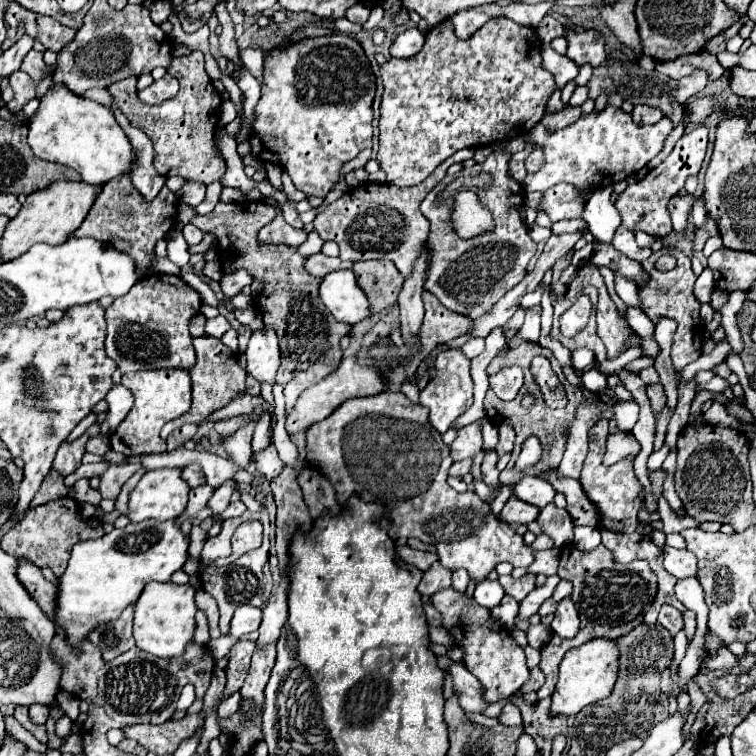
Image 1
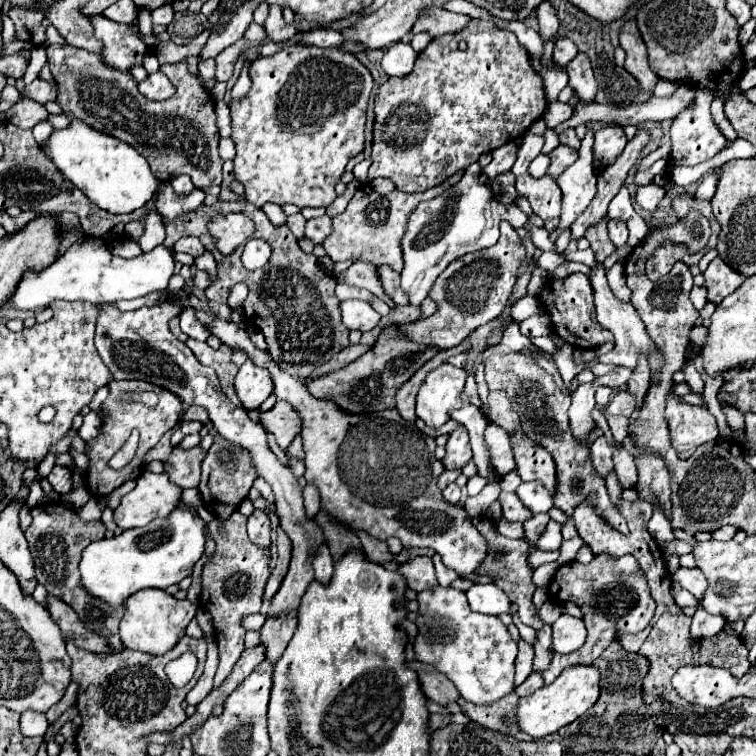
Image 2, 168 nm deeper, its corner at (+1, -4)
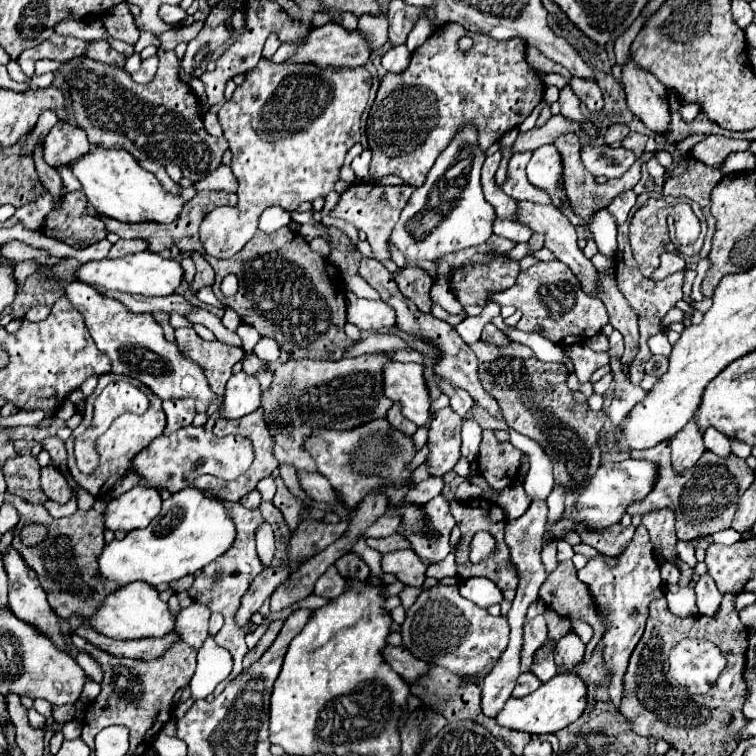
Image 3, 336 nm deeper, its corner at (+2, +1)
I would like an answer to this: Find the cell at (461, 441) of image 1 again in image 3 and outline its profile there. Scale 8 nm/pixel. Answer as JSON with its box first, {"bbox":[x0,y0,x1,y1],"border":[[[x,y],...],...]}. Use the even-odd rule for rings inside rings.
{"bbox":[430,410,462,476],"border":[[[438,410],[430,420],[430,474],[444,476],[460,460],[460,428],[462,418],[452,410]]]}

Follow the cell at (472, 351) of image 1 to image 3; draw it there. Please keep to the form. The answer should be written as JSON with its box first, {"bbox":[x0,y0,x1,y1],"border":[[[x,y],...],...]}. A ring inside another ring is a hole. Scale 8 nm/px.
{"bbox":[392,350,426,364],"border":[[[396,350],[396,352],[392,352],[392,354],[394,354],[396,362],[414,362],[424,364],[424,360],[426,360],[426,356],[420,354],[420,352],[416,352],[416,350]]]}

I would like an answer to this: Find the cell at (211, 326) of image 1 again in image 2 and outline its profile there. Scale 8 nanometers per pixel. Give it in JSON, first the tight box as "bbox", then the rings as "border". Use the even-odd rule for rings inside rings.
{"bbox":[181,309,209,341],"border":[[[187,309],[181,315],[181,331],[197,341],[205,341],[209,337],[209,333],[205,333],[205,325],[201,325],[197,319],[193,319],[193,311]]]}

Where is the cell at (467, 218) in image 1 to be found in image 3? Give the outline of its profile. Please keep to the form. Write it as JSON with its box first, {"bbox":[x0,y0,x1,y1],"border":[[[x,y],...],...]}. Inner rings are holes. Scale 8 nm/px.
{"bbox":[390,126,496,266],"border":[[[472,126],[458,132],[450,146],[438,156],[426,182],[410,196],[390,236],[390,242],[404,254],[408,264],[416,266],[420,260],[438,262],[446,254],[480,246],[492,236],[496,212],[482,192],[480,168],[484,158],[486,156],[478,148],[476,130]]]}

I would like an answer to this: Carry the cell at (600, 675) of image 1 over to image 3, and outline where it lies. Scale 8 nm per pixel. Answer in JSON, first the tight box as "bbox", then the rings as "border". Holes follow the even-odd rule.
{"bbox":[496,672,588,734],"border":[[[572,672],[556,674],[554,678],[544,682],[536,692],[528,694],[526,698],[510,698],[506,702],[506,706],[496,714],[496,722],[500,726],[512,728],[512,730],[522,730],[522,732],[532,732],[532,734],[558,732],[558,730],[566,728],[568,724],[572,724],[584,712],[586,702],[588,702],[586,686],[588,684]]]}

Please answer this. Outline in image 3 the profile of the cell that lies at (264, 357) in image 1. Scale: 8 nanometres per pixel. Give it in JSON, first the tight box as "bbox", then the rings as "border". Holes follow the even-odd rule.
{"bbox":[224,372,260,418],"border":[[[238,372],[226,382],[224,418],[242,418],[260,406],[260,384],[256,376]]]}

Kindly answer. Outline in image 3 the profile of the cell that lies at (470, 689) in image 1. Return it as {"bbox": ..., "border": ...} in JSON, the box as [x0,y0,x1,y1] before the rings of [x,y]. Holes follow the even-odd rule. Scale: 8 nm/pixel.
{"bbox":[382,646,428,682],"border":[[[386,646],[382,650],[382,656],[392,666],[392,670],[396,670],[406,682],[416,680],[416,676],[420,676],[420,672],[428,670],[428,662],[414,658],[408,652],[408,648],[402,648],[402,646]]]}

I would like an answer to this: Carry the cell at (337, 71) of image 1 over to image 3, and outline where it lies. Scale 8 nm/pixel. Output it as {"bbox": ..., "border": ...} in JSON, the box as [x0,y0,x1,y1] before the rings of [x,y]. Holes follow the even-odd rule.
{"bbox":[200,58,372,258],"border":[[[260,58],[260,62],[246,74],[244,82],[240,86],[236,86],[232,98],[228,102],[224,102],[224,106],[218,112],[220,124],[224,128],[224,138],[228,140],[230,152],[232,152],[230,168],[232,168],[234,176],[238,178],[238,192],[236,192],[238,194],[238,204],[236,204],[236,208],[214,208],[210,214],[204,216],[204,220],[200,224],[200,240],[202,240],[204,250],[210,256],[214,256],[214,258],[232,258],[256,234],[258,218],[268,206],[282,206],[284,210],[294,212],[300,202],[312,202],[316,198],[326,198],[328,192],[334,190],[334,184],[340,180],[338,174],[340,174],[346,152],[360,140],[360,132],[358,132],[360,130],[360,116],[362,116],[362,112],[366,108],[366,102],[368,102],[370,84],[372,84],[372,80],[370,80],[370,72],[366,70],[366,66],[360,66],[360,68],[320,68],[316,64],[296,64],[296,62],[274,64],[268,58]]]}

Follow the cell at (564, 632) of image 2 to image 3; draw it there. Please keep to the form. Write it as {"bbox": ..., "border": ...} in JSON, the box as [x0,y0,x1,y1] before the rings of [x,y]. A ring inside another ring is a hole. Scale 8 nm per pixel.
{"bbox":[554,632,586,672],"border":[[[568,632],[568,636],[562,636],[556,644],[556,650],[554,650],[556,664],[562,664],[566,672],[570,672],[572,666],[582,660],[584,648],[586,644],[580,640],[580,636],[576,632]]]}

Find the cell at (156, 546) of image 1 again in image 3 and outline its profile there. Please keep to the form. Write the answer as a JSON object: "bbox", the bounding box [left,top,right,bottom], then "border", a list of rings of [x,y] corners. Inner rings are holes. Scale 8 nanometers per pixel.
{"bbox":[98,488,236,586],"border":[[[184,488],[172,498],[164,500],[162,512],[148,524],[148,528],[132,530],[122,540],[112,540],[98,556],[100,578],[126,586],[132,582],[148,582],[158,586],[196,574],[200,568],[224,554],[236,538],[234,522],[230,520],[222,500],[206,498],[196,488]]]}

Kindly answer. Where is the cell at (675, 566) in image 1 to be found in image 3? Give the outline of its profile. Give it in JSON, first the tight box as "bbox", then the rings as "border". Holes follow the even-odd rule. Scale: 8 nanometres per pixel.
{"bbox":[694,576,722,616],"border":[[[700,576],[700,580],[696,582],[694,586],[694,592],[696,592],[696,604],[698,604],[698,610],[700,614],[706,614],[706,616],[714,616],[720,602],[722,602],[722,594],[718,592],[716,588],[716,582],[710,578],[710,576]]]}

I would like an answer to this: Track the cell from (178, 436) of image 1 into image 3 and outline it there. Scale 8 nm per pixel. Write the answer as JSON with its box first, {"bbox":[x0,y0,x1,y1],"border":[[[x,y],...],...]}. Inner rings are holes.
{"bbox":[164,400,196,434],"border":[[[164,400],[164,412],[166,412],[166,418],[168,418],[168,424],[166,424],[166,430],[168,434],[192,424],[194,416],[196,416],[196,410],[194,410],[194,400]]]}

